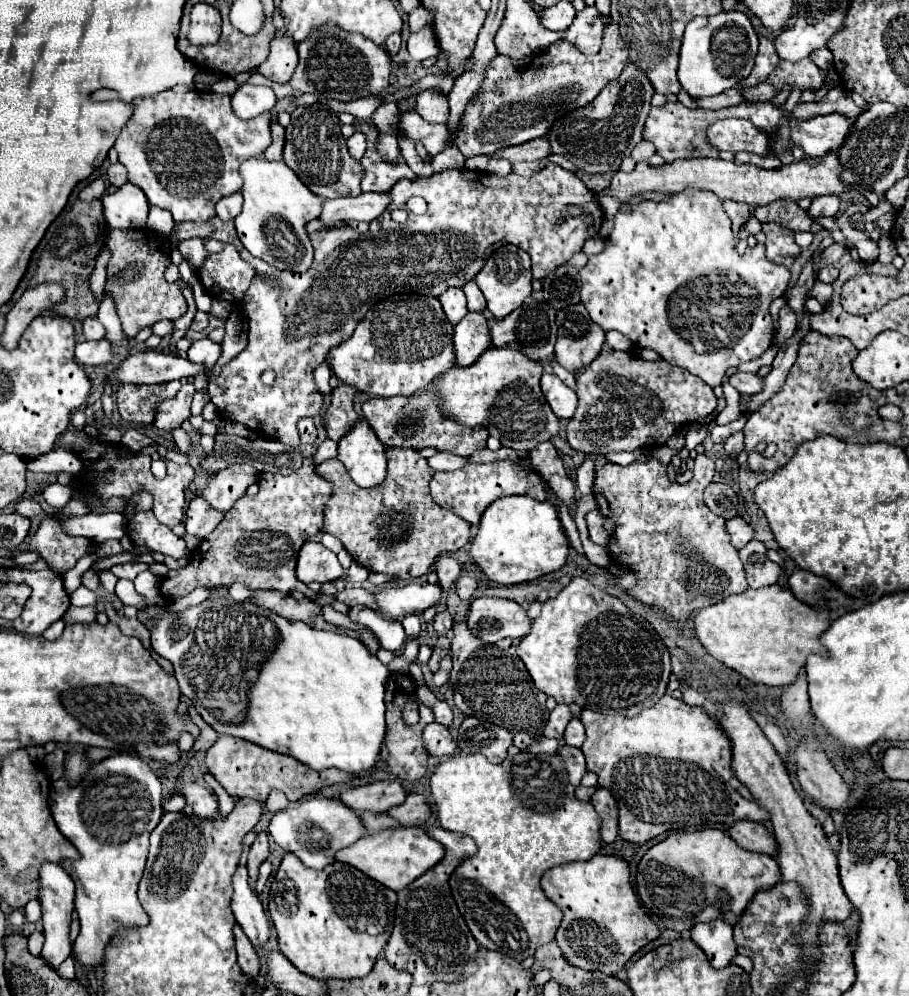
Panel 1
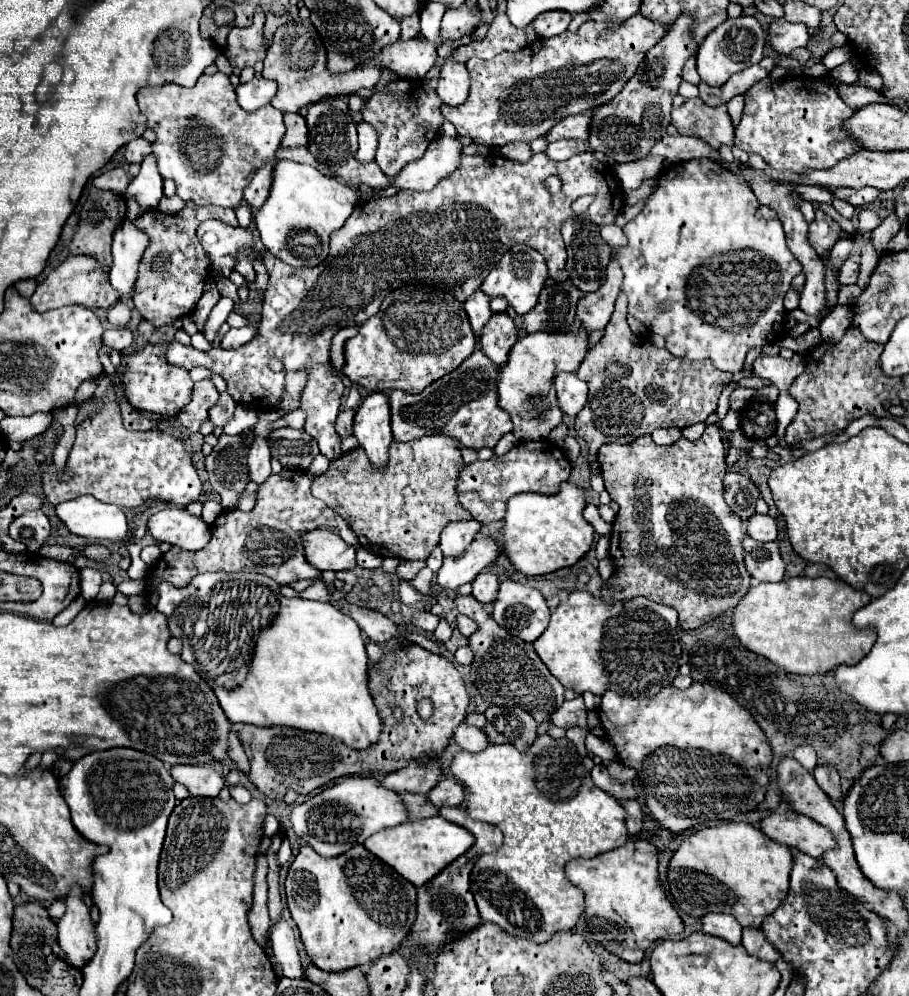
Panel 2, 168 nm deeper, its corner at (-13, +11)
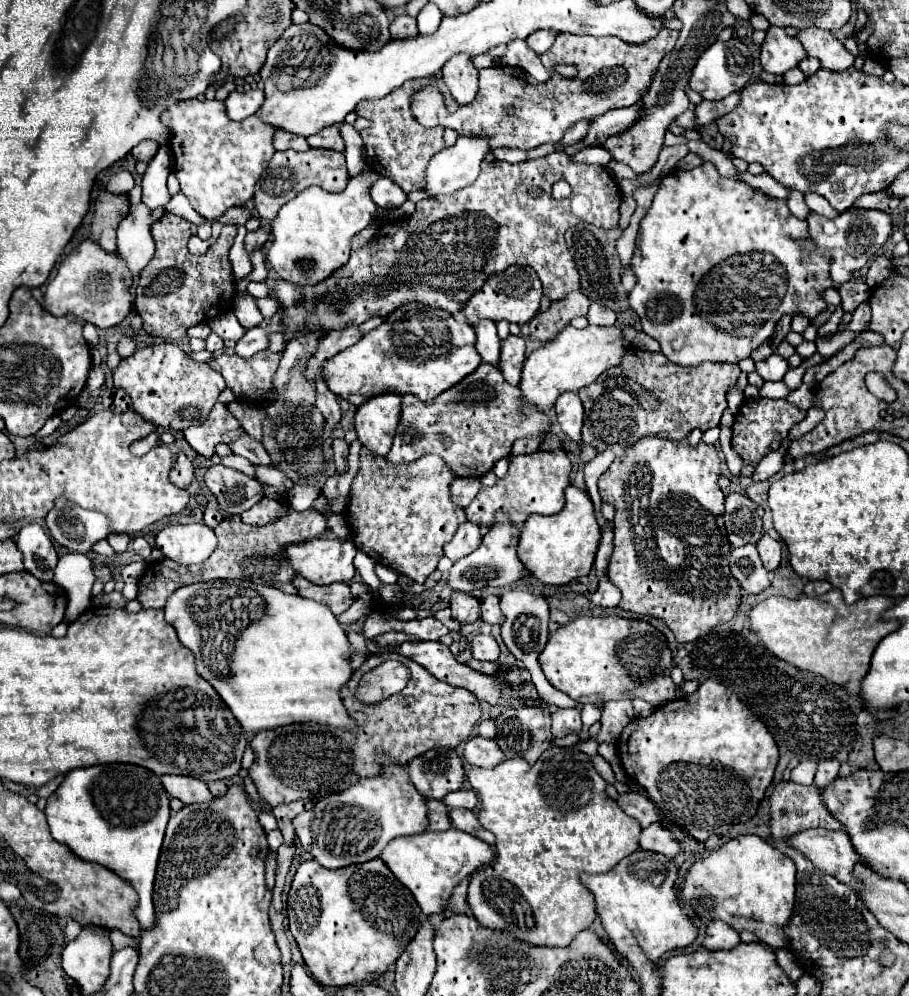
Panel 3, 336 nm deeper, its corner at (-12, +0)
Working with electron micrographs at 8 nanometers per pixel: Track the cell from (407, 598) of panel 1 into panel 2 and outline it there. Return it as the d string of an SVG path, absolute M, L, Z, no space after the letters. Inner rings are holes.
M478 536L460 558L444 558L442 568L436 574L436 582L446 590L456 590L466 582L472 582L486 566L496 562L500 554L502 548L494 538Z

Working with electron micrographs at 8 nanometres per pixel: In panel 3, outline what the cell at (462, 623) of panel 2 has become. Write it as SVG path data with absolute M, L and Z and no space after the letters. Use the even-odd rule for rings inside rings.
M479 633L473 637L469 647L471 647L471 653L475 659L481 659L481 661L497 661L499 659L499 645L493 635Z

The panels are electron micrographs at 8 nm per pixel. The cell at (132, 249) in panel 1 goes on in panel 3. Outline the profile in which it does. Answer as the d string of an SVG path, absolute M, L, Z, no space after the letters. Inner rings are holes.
M167 213L153 223L151 235L155 239L157 251L153 261L139 273L135 289L135 311L141 315L143 329L149 335L161 337L165 341L179 339L185 337L185 331L191 325L203 323L231 309L235 287L227 251L233 245L235 233L235 225L225 225L223 233L215 243L211 243L205 255L191 255L187 249L191 223L187 219Z

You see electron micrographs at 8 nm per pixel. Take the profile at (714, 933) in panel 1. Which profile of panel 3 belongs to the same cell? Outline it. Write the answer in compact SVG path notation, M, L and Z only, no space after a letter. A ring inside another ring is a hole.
M711 921L707 925L707 931L705 931L705 939L703 939L703 947L705 949L733 949L741 943L739 939L739 933L729 927L727 923L721 923L721 921Z

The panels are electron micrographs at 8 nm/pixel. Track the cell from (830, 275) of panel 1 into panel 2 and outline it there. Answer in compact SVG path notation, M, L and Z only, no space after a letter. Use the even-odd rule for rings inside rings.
M846 260L842 264L842 268L840 268L840 276L838 276L840 284L856 284L858 272L860 272L860 266L856 262L852 262L852 260Z

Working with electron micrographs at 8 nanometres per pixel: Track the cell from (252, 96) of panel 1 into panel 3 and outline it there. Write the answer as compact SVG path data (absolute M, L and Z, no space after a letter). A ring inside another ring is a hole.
M251 89L247 93L241 93L241 91L233 91L229 93L229 97L225 99L225 105L227 105L227 115L233 119L233 121L243 121L251 115L257 113L257 109L263 105L265 101L265 93L261 89Z

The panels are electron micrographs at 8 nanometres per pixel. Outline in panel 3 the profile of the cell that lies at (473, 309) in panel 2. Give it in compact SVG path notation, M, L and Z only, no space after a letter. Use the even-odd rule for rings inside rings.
M481 319L479 323L473 325L475 329L475 335L477 335L477 351L479 355L483 357L485 363L491 363L491 365L497 365L499 361L499 335L497 335L497 329L495 329L495 323L491 319Z

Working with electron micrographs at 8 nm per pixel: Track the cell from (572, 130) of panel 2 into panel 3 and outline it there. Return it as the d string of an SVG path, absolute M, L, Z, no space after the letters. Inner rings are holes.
M625 107L625 109L613 109L605 115L599 115L597 119L591 119L589 131L583 139L585 145L603 145L607 137L625 131L641 113L641 107Z

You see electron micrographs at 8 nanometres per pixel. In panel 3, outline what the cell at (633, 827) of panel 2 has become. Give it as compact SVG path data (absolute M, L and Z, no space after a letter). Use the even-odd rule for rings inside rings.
M651 823L647 829L641 831L639 847L645 851L655 851L667 857L675 857L679 853L679 841L673 833L661 827L661 823Z

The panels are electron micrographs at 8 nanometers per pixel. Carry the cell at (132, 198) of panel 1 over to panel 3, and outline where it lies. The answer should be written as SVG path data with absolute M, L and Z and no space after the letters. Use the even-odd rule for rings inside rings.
M160 146L157 155L151 159L147 171L143 173L143 203L149 209L157 209L163 207L171 195L167 191L167 177L173 169L173 159L171 159L171 151L169 146Z

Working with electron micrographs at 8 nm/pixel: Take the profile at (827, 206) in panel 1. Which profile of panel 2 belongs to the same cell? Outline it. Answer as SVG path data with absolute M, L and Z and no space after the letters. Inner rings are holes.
M838 188L834 192L834 196L840 198L840 200L850 202L856 208L860 208L860 206L866 206L866 204L878 200L880 190L876 190L876 188L860 188L860 190L854 190L854 188Z

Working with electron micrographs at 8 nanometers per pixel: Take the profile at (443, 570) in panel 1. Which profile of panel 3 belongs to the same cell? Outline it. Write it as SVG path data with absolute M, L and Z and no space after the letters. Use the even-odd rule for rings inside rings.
M467 521L465 525L461 525L457 529L453 539L449 543L445 543L445 557L449 557L451 561L457 561L457 559L473 553L479 545L481 545L479 527L475 523Z

